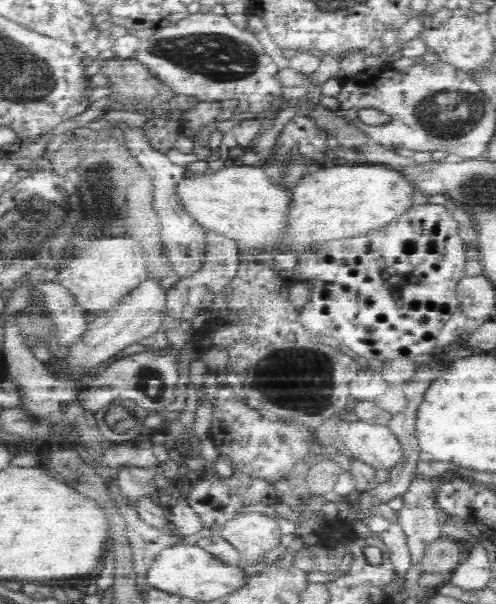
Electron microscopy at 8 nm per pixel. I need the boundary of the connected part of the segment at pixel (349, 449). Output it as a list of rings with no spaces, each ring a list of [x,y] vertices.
[[[362,420],[338,421],[338,433],[343,443],[341,450],[351,459],[360,460],[376,470],[390,472],[400,469],[402,446],[388,425],[378,425]]]

